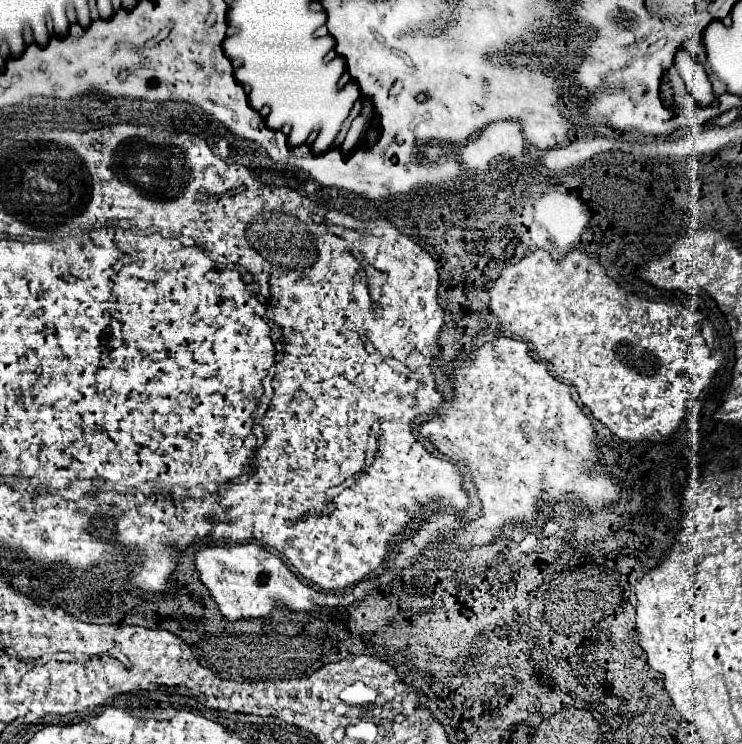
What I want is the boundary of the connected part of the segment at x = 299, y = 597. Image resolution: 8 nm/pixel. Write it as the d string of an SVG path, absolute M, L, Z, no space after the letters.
M256 543L200 547L194 553L194 565L220 613L230 621L238 621L242 617L266 617L274 609L276 601L284 603L292 611L314 611L324 601L324 593L303 584L276 555Z

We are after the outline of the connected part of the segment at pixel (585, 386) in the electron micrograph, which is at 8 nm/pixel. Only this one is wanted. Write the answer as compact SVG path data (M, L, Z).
M539 249L536 253L526 255L522 261L518 261L516 265L509 265L502 271L500 279L494 283L494 287L490 289L490 313L494 317L498 317L500 323L500 331L504 333L512 333L522 341L532 343L534 351L538 353L540 359L544 359L546 363L552 365L554 373L562 379L568 381L576 387L580 401L584 401L584 405L590 409L590 413L602 421L614 435L618 435L624 441L634 441L634 443L646 443L646 441L660 441L662 437L670 437L680 423L686 417L686 401L698 393L702 393L702 389L711 382L714 373L719 369L723 360L723 352L721 350L710 350L710 343L706 343L702 339L702 321L704 316L698 313L696 309L684 307L684 305L674 305L674 303L654 303L654 301L642 301L636 295L624 291L622 287L618 287L606 273L604 267L592 259L590 255L582 253L582 251L570 251L564 259L554 261L546 251Z

